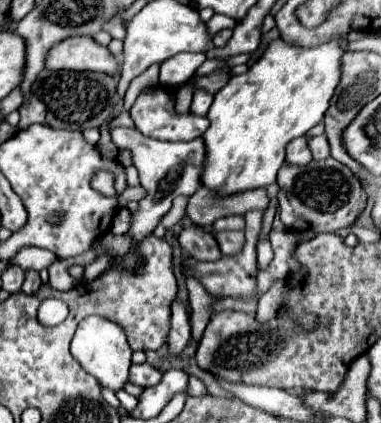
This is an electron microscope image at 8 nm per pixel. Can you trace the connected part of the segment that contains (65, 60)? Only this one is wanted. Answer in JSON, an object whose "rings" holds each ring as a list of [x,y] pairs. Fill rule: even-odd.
{"rings":[[[69,37],[49,51],[45,67],[57,71],[97,71],[117,77],[121,73],[121,59],[91,37]]]}

